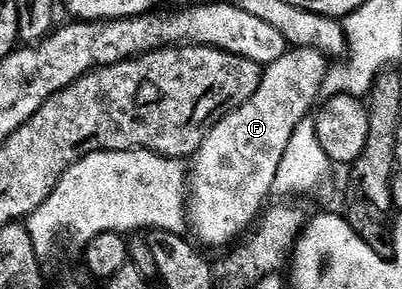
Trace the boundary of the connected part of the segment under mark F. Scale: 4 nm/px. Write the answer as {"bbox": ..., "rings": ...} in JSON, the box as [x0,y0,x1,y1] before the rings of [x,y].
{"bbox":[189,47,328,247],"rings":[[[311,47],[284,50],[266,65],[257,93],[253,93],[253,97],[249,97],[249,101],[245,101],[245,105],[238,107],[232,115],[226,115],[209,133],[201,149],[195,152],[195,171],[193,167],[189,177],[189,223],[195,226],[200,244],[209,243],[213,247],[234,244],[260,218],[265,207],[263,202],[274,189],[274,177],[285,156],[286,146],[298,125],[312,114],[311,106],[320,102],[319,95],[324,94],[323,82],[327,80],[328,70],[328,56]]]}

